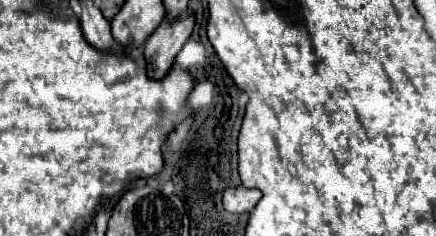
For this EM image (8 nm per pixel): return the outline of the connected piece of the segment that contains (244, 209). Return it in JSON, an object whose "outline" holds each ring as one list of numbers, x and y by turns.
{"outline":[[229,187,223,195,223,205,229,213,249,213,259,203,259,189,247,189,247,187]]}

